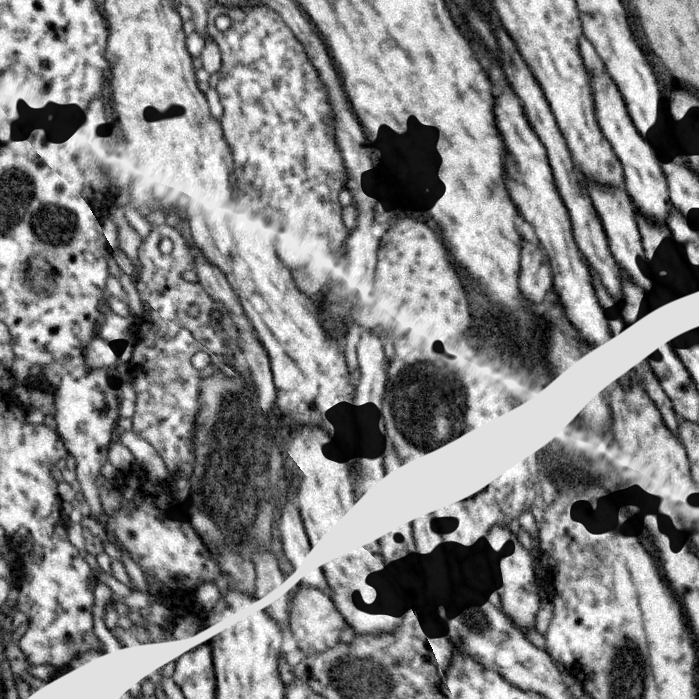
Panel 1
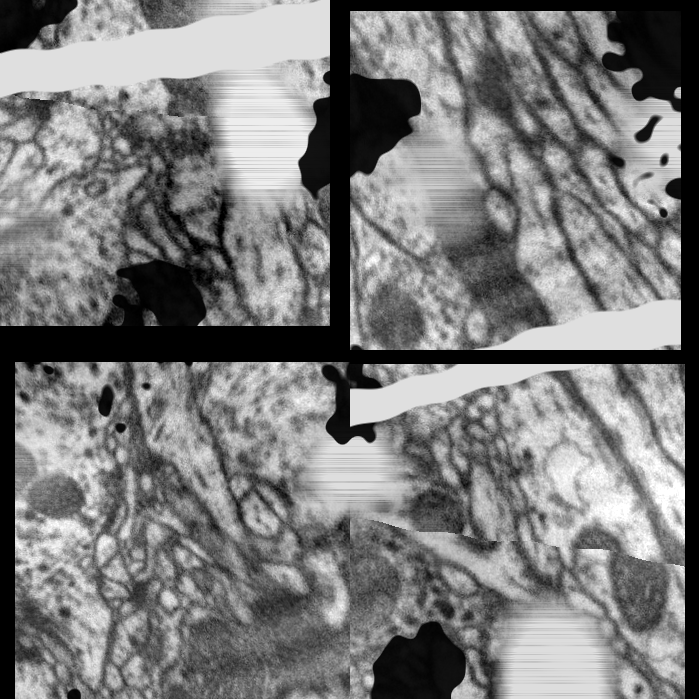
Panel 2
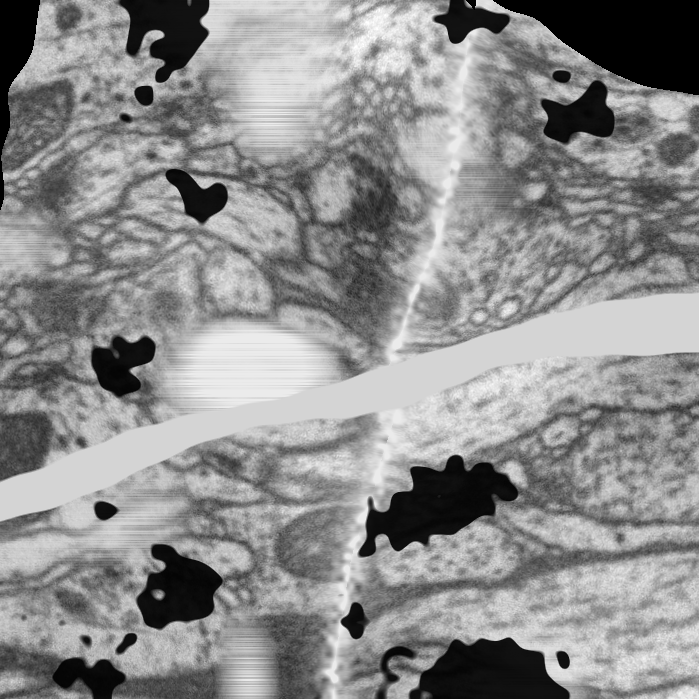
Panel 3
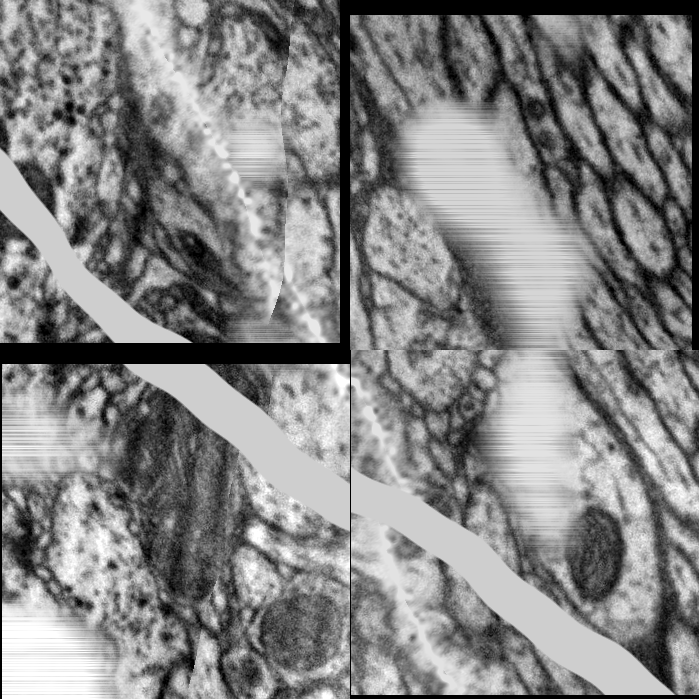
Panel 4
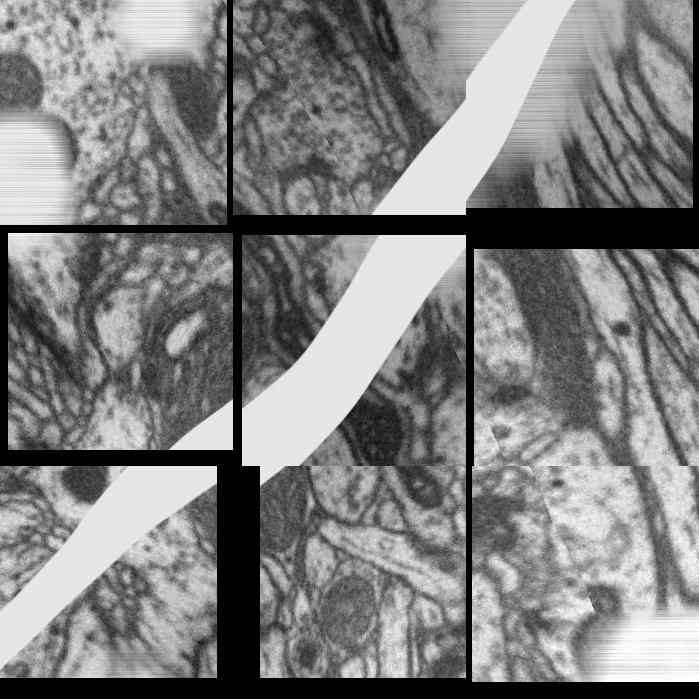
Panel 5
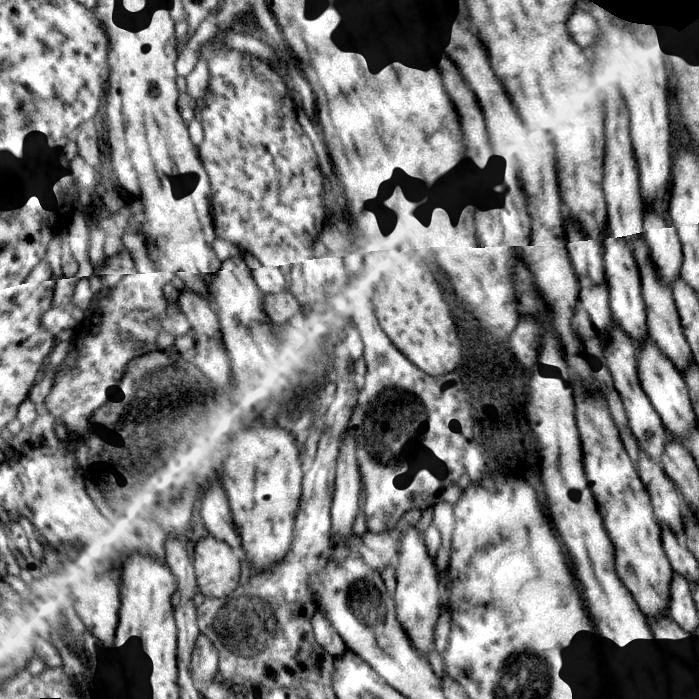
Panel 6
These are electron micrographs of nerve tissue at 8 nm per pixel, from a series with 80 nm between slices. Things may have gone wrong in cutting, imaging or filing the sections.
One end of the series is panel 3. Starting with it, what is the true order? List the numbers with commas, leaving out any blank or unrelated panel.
3, 1, 6, 2, 4, 5

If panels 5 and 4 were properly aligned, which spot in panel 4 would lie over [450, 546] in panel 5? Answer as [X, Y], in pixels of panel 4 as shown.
[425, 487]

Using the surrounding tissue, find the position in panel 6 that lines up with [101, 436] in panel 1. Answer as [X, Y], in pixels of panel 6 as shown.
[13, 400]

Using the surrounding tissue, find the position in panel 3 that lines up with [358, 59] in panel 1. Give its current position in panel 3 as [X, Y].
[692, 575]

